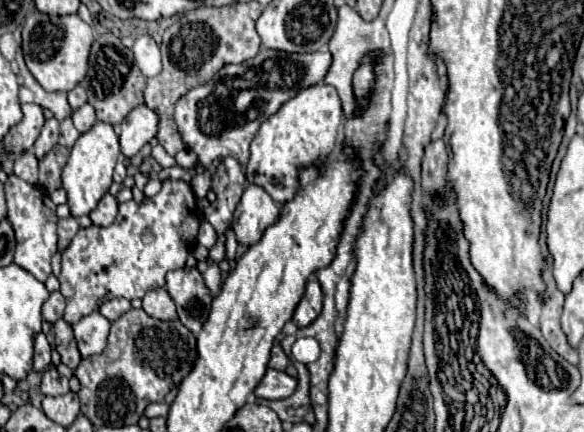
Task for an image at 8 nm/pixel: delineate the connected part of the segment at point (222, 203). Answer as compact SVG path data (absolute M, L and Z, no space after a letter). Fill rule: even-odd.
M225 157L213 175L213 191L217 195L217 201L209 209L205 209L205 219L217 231L217 243L209 249L209 259L213 263L225 259L225 233L227 229L231 229L233 211L239 205L245 187L245 167L235 157Z

